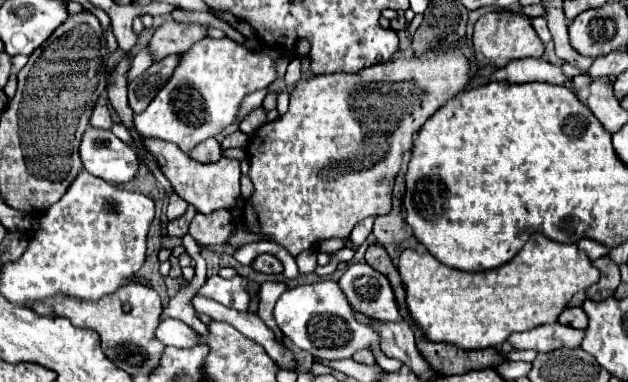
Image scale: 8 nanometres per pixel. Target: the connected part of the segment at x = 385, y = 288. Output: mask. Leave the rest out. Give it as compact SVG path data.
M351 263L339 279L349 305L367 317L383 321L399 321L399 305L389 279L371 269L367 263Z

